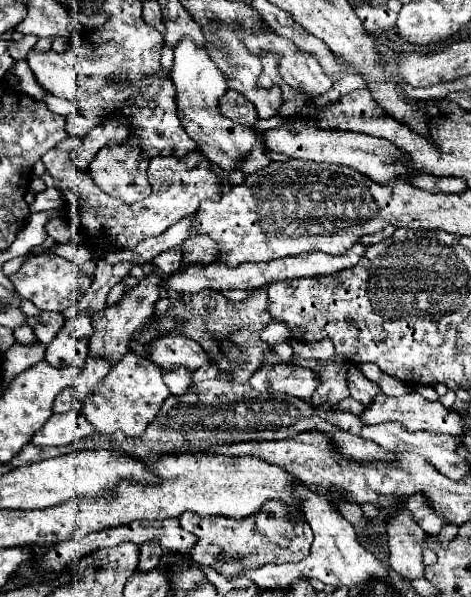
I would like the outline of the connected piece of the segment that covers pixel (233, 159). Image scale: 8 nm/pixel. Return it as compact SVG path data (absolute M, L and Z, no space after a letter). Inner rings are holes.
M189 37L181 39L175 47L175 63L169 79L173 81L177 91L177 109L181 123L185 125L189 137L197 143L197 149L205 157L209 157L209 161L213 161L225 171L237 169L243 173L243 177L249 177L271 163L271 159L267 157L269 149L265 147L265 141L251 127L235 125L233 121L221 115L219 97L225 95L227 85L225 75L209 57L207 45L197 47L193 41L189 41Z

